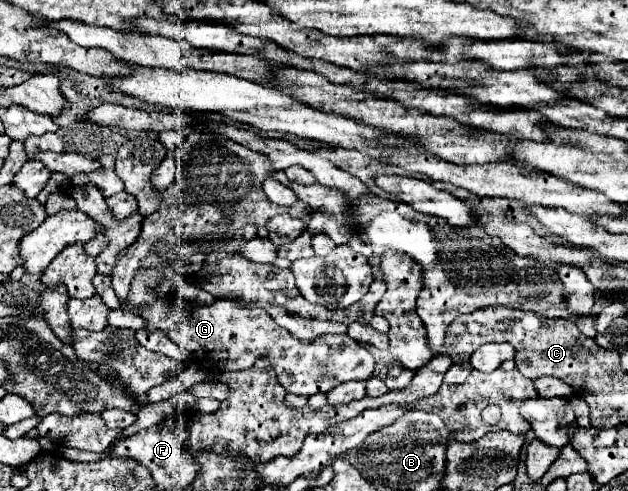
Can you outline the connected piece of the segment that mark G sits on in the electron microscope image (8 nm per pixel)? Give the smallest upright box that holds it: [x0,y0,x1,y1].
[127,269,375,395]

